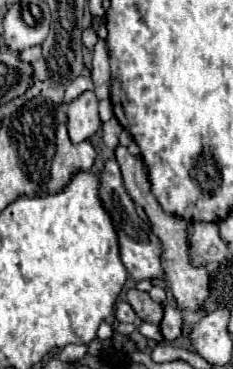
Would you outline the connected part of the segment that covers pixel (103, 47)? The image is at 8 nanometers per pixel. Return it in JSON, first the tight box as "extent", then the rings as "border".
{"extent":[91,37,110,100],"border":[[[98,37],[94,46],[91,79],[96,86],[96,96],[106,100],[110,94],[110,65],[106,41]]]}

